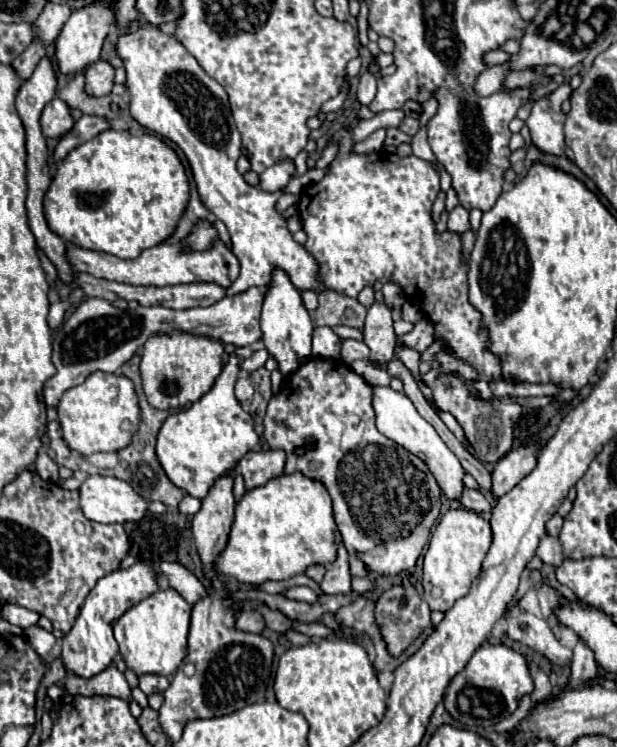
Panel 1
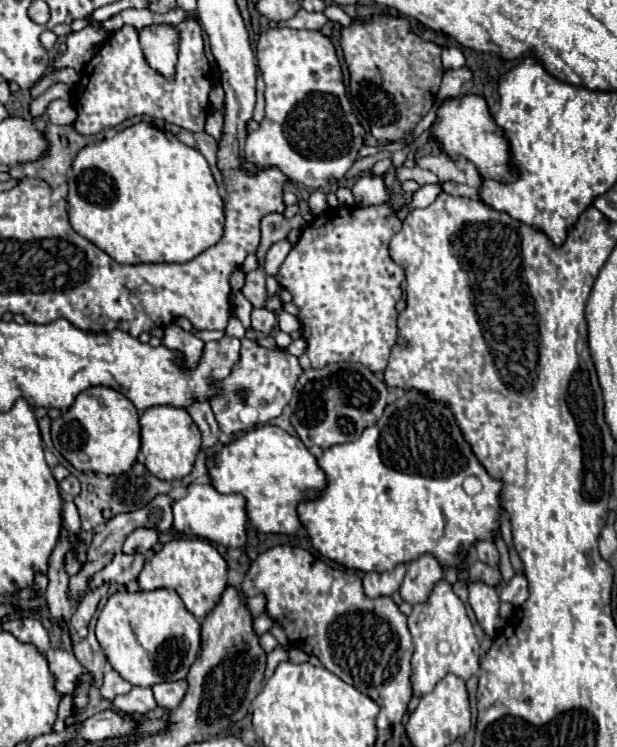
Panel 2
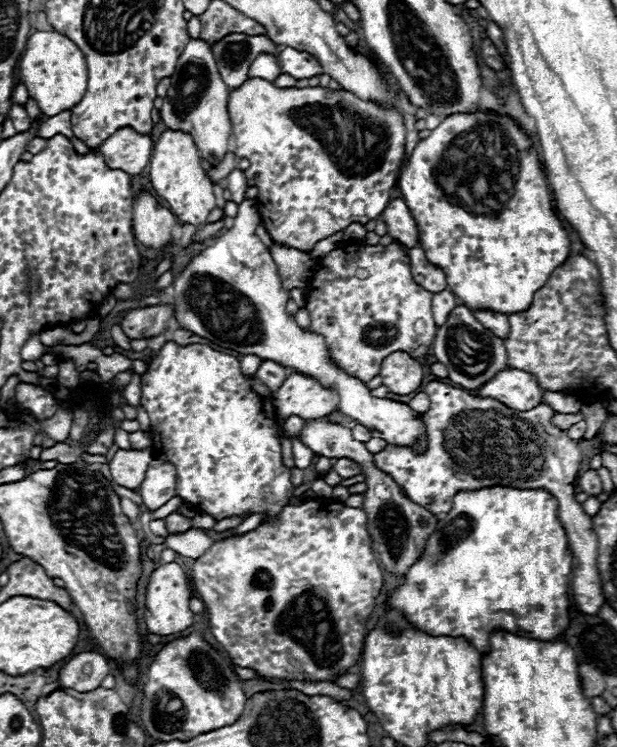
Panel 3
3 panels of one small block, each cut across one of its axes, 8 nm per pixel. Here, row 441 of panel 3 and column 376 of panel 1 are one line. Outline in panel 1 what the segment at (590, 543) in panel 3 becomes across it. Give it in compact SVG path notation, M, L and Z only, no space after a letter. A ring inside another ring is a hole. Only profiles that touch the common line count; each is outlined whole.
M310 358L296 374L284 380L282 392L272 396L264 426L266 442L270 440L272 448L282 448L288 454L284 474L300 472L306 478L324 484L334 504L336 526L350 554L356 554L366 568L378 576L396 576L416 566L440 514L442 490L418 456L376 430L372 386L362 376L346 368L338 358Z

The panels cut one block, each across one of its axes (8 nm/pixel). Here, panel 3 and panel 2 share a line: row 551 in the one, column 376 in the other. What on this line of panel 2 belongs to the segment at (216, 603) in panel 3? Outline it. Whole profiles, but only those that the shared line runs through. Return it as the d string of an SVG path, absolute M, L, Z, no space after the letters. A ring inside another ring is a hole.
M388 204L358 208L338 206L316 216L292 246L284 264L280 266L276 280L286 288L294 304L300 308L302 338L308 342L308 356L312 368L324 368L334 362L360 362L372 372L384 372L388 356L396 344L396 302L402 296L400 284L404 282L404 270L392 262L388 254L390 238L402 228L402 222L394 216Z

